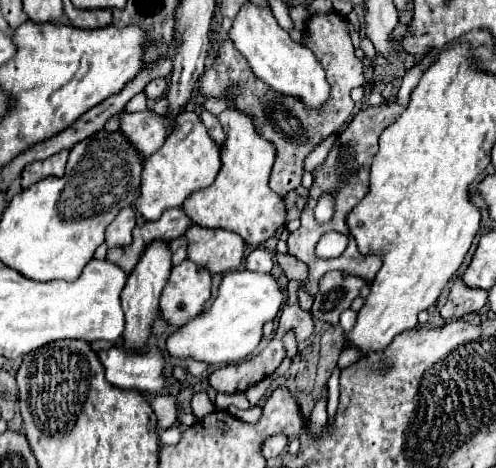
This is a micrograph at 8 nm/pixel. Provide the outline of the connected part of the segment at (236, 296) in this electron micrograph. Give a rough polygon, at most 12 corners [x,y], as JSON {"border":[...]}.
{"border":[[226,273],[210,309],[166,349],[210,365],[244,361],[276,319],[276,275]]}

